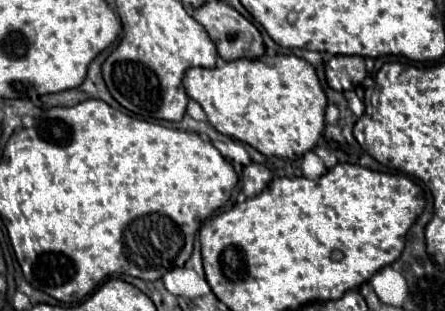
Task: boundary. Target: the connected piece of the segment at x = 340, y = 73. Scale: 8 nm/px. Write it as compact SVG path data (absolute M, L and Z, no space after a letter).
M333 56L333 58L326 64L325 68L325 76L328 86L339 92L348 91L360 86L361 73L367 75L367 71L361 71L361 61L363 61L363 59L359 56Z

